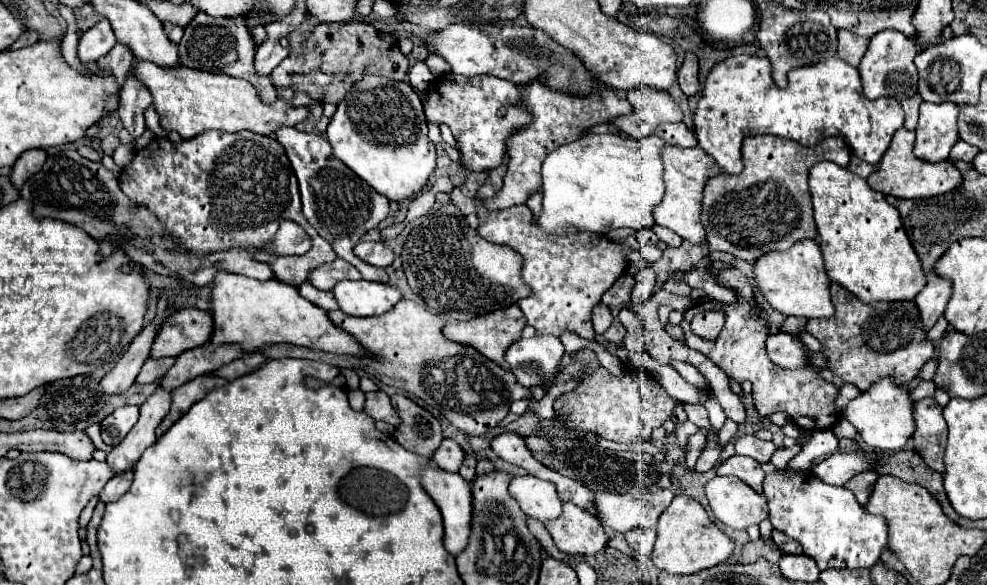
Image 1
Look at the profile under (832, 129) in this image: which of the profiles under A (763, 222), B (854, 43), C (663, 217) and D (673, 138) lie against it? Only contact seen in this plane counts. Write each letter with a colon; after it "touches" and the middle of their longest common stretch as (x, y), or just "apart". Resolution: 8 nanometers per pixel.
A: touches (784, 138)
B: touches (846, 62)
C: touches (712, 157)
D: touches (696, 136)

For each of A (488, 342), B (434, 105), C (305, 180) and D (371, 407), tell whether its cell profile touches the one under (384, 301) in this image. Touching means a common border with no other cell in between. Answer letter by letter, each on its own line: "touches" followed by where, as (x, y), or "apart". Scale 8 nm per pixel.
A: apart
B: apart
C: touches (374, 281)
D: apart

